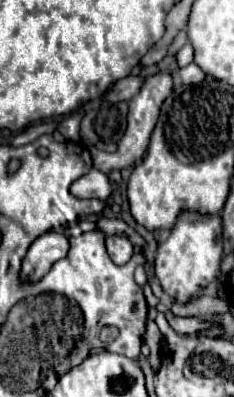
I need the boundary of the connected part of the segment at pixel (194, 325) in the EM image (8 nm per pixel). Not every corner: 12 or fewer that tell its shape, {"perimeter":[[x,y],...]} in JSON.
{"perimeter":[[167,317],[171,329],[181,335],[199,333],[209,327],[197,317]]}

